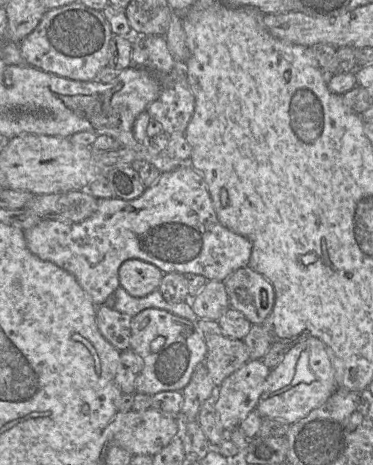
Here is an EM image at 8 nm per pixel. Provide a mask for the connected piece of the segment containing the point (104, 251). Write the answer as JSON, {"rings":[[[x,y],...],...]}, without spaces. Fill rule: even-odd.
{"rings":[[[188,162],[181,163],[180,166],[172,171],[161,173],[154,184],[147,187],[144,193],[134,200],[123,200],[117,197],[97,198],[97,203],[98,206],[95,213],[82,222],[75,223],[42,219],[37,225],[24,232],[28,249],[41,260],[52,262],[58,267],[61,267],[65,271],[72,274],[82,289],[85,291],[87,296],[96,306],[103,305],[107,298],[120,286],[119,268],[122,263],[128,259],[140,259],[142,261],[151,263],[159,268],[163,273],[181,273],[184,275],[196,274],[202,275],[207,280],[213,281],[225,281],[233,272],[240,268],[246,267],[249,264],[249,259],[252,252],[252,243],[244,236],[232,232],[219,222],[213,207],[212,199],[207,190],[202,175],[191,165],[189,165]]]}

